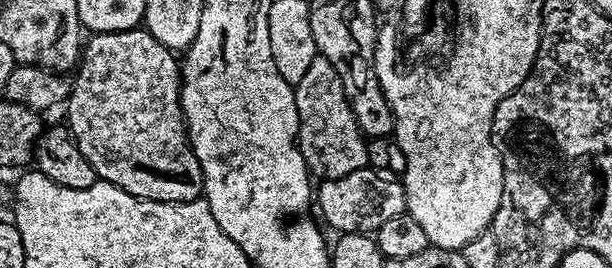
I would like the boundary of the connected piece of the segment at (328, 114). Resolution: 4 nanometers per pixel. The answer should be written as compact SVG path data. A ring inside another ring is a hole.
M315 56L305 76L293 88L299 116L299 150L308 170L316 178L328 181L364 168L367 165L368 138L357 127L357 119L353 119L341 75L337 75L333 63Z

